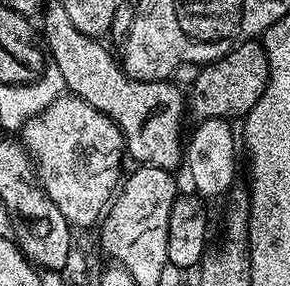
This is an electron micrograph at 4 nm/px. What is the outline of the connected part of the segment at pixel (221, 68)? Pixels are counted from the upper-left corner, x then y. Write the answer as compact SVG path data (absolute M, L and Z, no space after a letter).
M258 39L246 40L229 54L219 60L202 65L197 74L197 82L189 85L189 112L200 121L207 119L223 119L234 121L234 116L246 117L248 112L257 106L261 94L269 86L271 67L267 57L267 49Z

